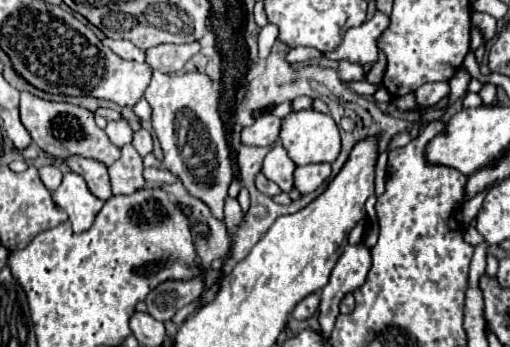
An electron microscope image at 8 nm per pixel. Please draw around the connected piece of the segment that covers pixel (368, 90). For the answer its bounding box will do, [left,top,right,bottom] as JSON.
[345,80,381,96]

